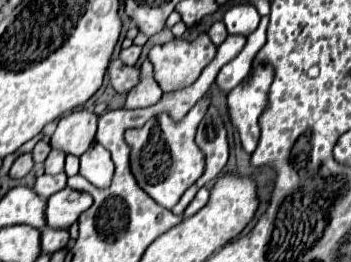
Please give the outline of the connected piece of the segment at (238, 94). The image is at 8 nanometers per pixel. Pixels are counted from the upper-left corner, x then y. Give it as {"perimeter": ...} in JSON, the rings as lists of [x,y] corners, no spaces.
{"perimeter":[[[262,64],[257,67],[251,82],[245,86],[237,86],[233,92],[227,94],[227,114],[237,128],[241,146],[245,152],[253,152],[259,140],[259,116],[267,106],[267,90],[274,78],[274,72],[270,64]]]}

